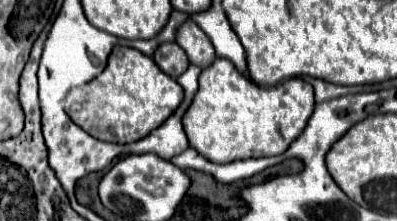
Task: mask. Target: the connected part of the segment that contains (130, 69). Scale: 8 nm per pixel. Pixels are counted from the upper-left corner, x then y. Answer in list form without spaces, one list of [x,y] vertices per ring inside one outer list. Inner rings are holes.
[[[116,45],[102,77],[74,87],[66,97],[66,113],[86,133],[100,141],[134,143],[158,129],[184,101],[184,89],[158,69],[152,57]]]

